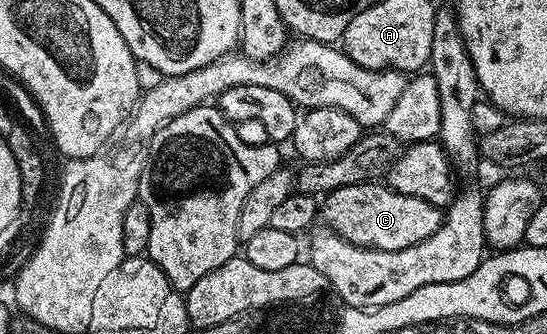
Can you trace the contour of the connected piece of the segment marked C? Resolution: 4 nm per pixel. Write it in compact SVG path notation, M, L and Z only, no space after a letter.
M382 181L344 185L326 192L320 203L320 219L326 222L323 224L329 230L335 231L352 245L377 251L399 251L420 245L420 241L428 241L428 237L440 229L443 218L443 208L420 201L420 197L396 193Z

